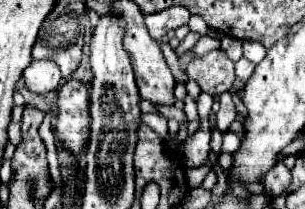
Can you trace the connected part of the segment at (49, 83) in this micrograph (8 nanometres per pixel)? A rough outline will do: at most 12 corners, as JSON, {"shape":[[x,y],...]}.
{"shape":[[33,61],[23,81],[33,93],[59,87],[61,71],[53,61]]}

